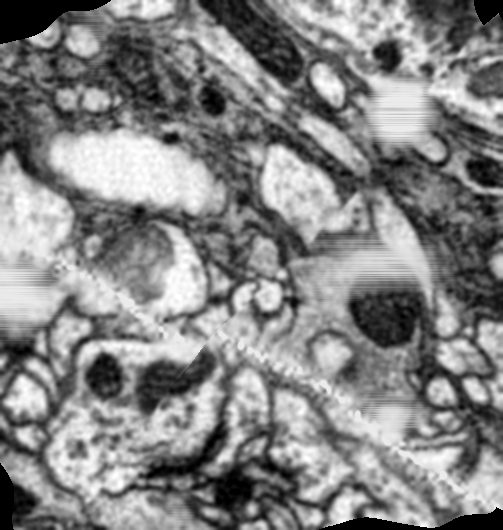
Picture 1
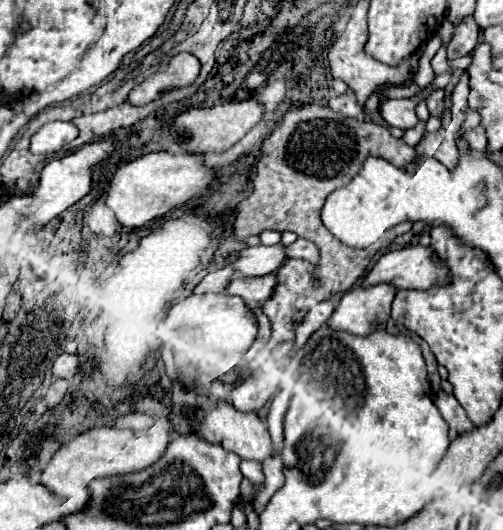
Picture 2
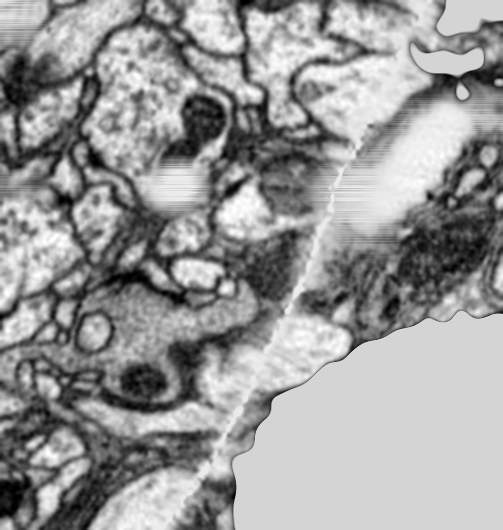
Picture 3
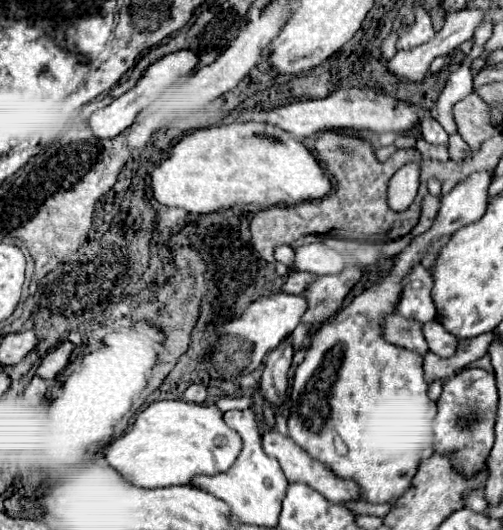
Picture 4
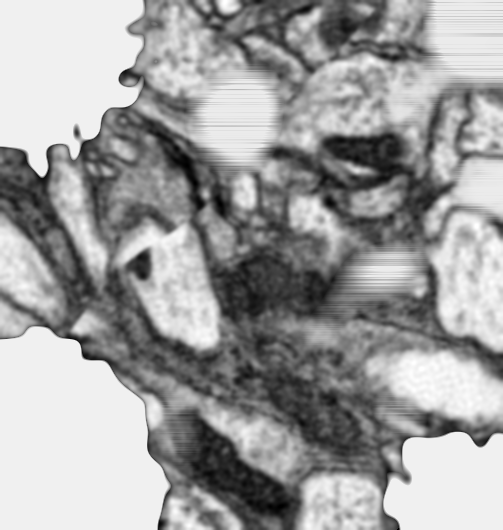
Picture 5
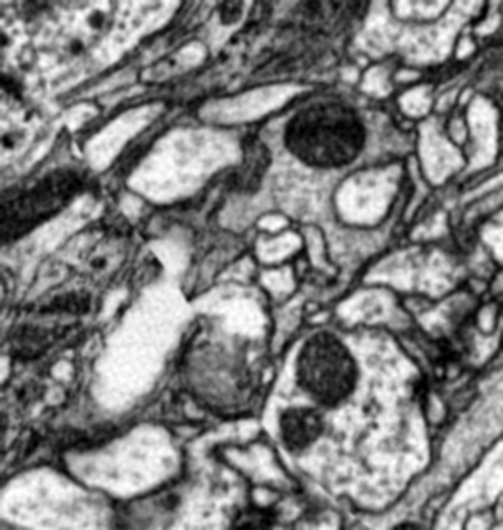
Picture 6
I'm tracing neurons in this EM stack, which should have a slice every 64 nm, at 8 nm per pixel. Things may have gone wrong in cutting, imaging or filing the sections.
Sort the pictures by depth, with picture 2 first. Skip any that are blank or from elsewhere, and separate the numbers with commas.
2, 6, 1, 3, 4, 5

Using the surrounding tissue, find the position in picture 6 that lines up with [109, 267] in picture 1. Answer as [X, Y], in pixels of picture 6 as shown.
[220, 398]

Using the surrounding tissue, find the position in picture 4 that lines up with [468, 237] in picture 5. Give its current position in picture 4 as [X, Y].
[218, 443]

